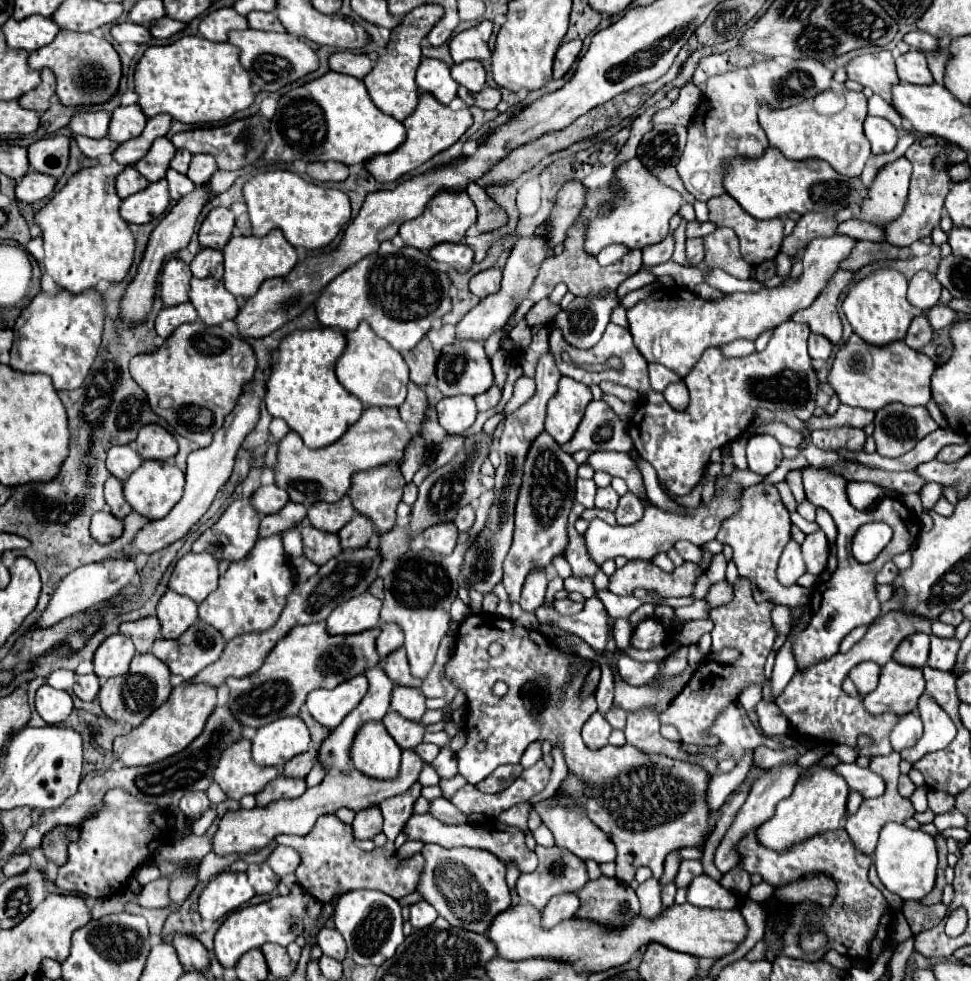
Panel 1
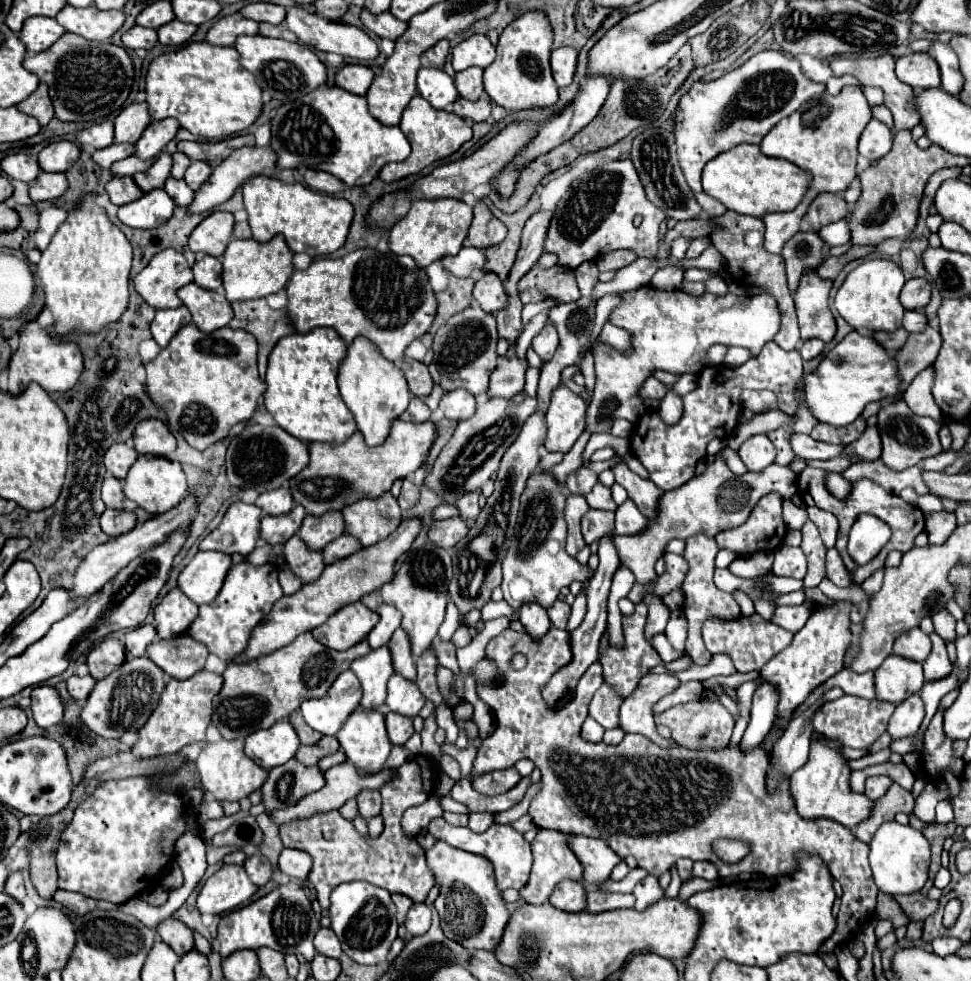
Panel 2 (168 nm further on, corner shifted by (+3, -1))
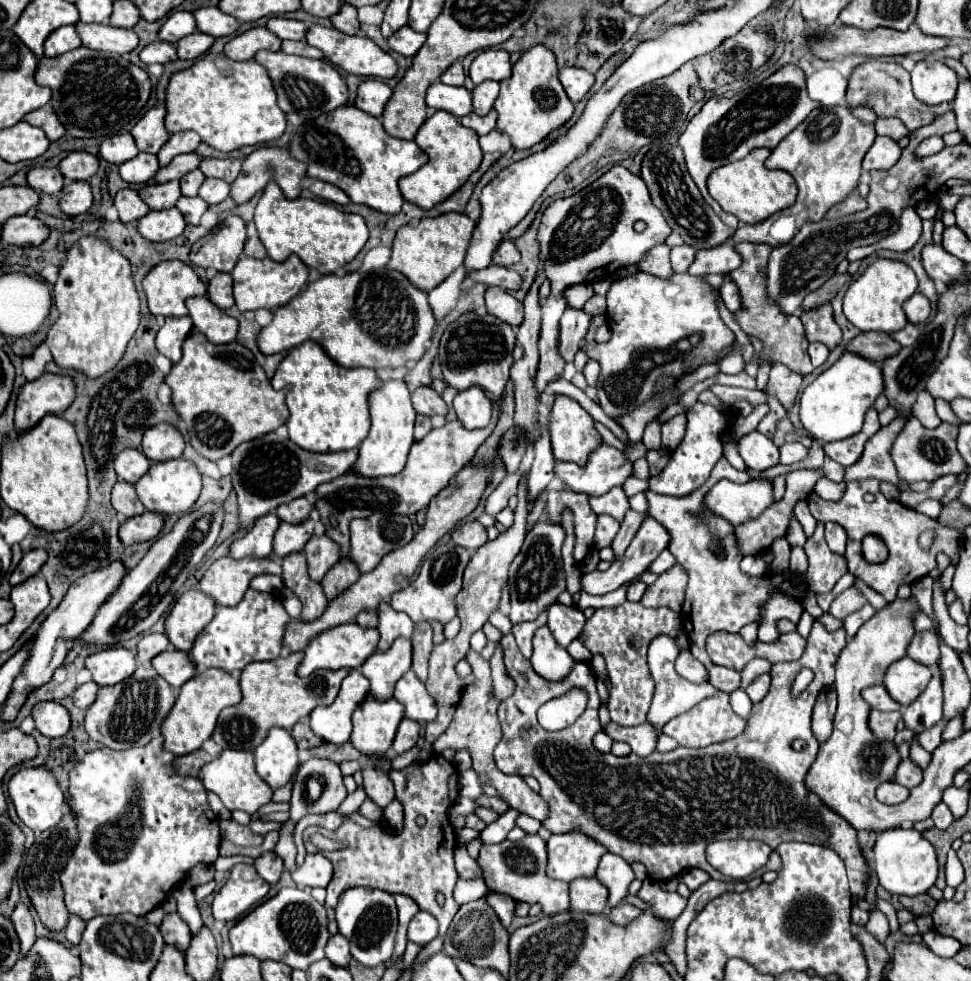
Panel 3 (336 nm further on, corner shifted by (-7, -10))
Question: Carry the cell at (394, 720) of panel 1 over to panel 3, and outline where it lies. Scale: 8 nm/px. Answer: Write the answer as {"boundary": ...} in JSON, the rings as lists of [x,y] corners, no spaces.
{"boundary":[[[403,718],[399,728],[397,728],[397,734],[395,734],[395,740],[393,740],[393,752],[395,754],[403,754],[407,750],[411,750],[415,746],[415,742],[419,740],[419,730],[421,726],[409,718]]]}

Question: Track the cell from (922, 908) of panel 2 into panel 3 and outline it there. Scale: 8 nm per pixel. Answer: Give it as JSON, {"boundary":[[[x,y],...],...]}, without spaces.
{"boundary":[[[925,892],[925,894],[919,894],[919,896],[901,896],[899,898],[901,904],[913,914],[913,916],[927,916],[933,912],[935,908],[935,900]]]}

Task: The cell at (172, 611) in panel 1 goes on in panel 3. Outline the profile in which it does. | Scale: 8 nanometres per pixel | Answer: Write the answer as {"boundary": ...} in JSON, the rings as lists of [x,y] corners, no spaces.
{"boundary":[[[199,588],[187,590],[171,608],[167,620],[165,620],[165,634],[169,642],[189,652],[195,636],[213,620],[215,612],[215,600],[207,594],[203,594]]]}

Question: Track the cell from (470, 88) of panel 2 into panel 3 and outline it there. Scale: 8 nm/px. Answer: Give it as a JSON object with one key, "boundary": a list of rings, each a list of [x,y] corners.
{"boundary":[[[483,82],[479,86],[475,86],[473,90],[473,112],[479,116],[485,116],[491,108],[495,98],[499,96],[499,82]]]}

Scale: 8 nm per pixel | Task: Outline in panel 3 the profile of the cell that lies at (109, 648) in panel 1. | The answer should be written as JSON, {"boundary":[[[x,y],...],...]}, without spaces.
{"boundary":[[[105,648],[87,656],[85,668],[99,686],[113,686],[135,672],[135,656],[125,648]]]}

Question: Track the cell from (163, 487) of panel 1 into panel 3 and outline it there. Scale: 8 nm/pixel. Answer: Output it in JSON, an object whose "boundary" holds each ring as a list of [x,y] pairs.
{"boundary":[[[185,458],[153,462],[151,468],[147,470],[147,476],[137,480],[135,490],[137,490],[137,496],[143,502],[143,506],[151,512],[185,514],[191,510],[191,506],[197,502],[197,498],[201,494],[201,474],[199,474],[197,466]]]}

